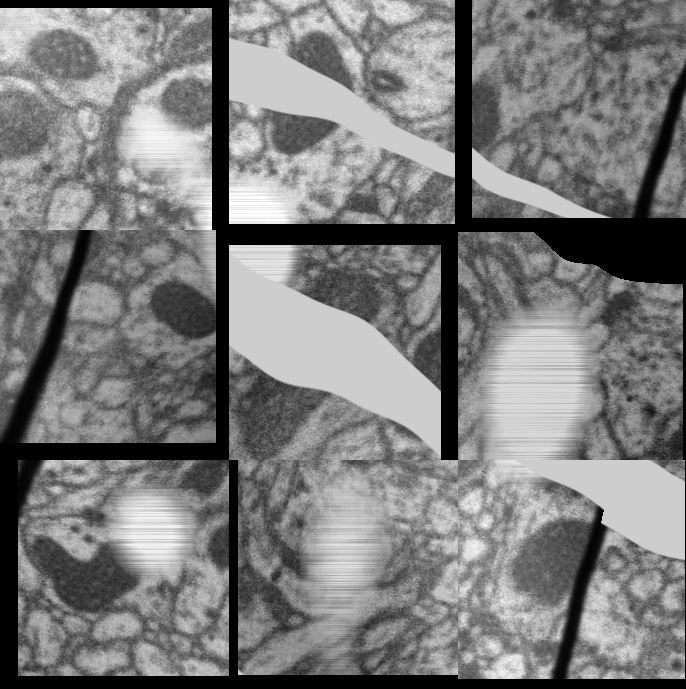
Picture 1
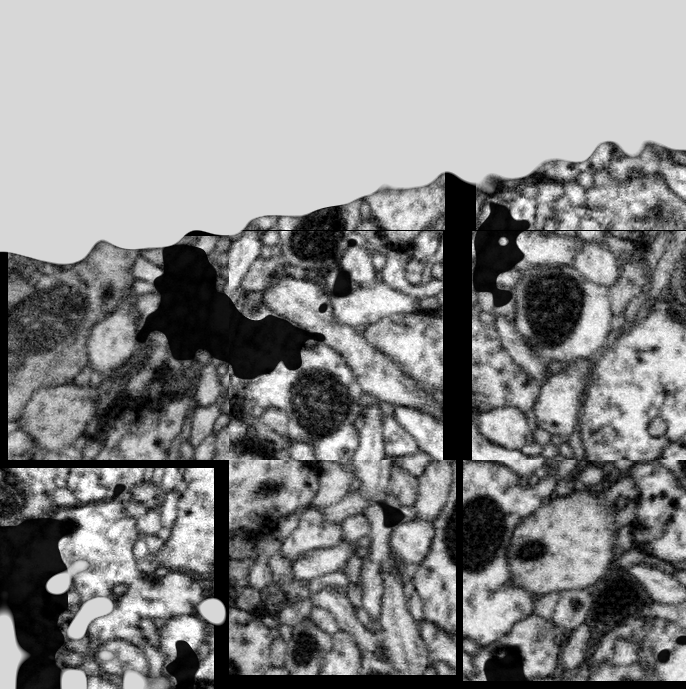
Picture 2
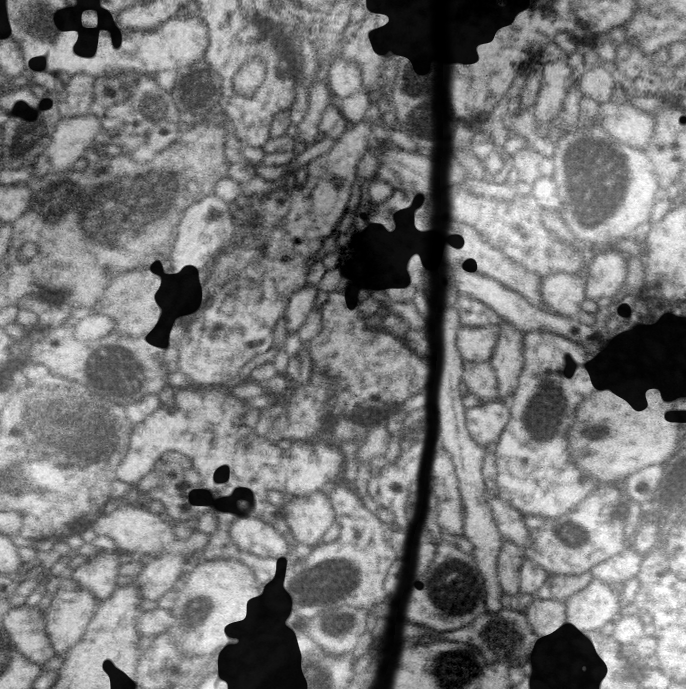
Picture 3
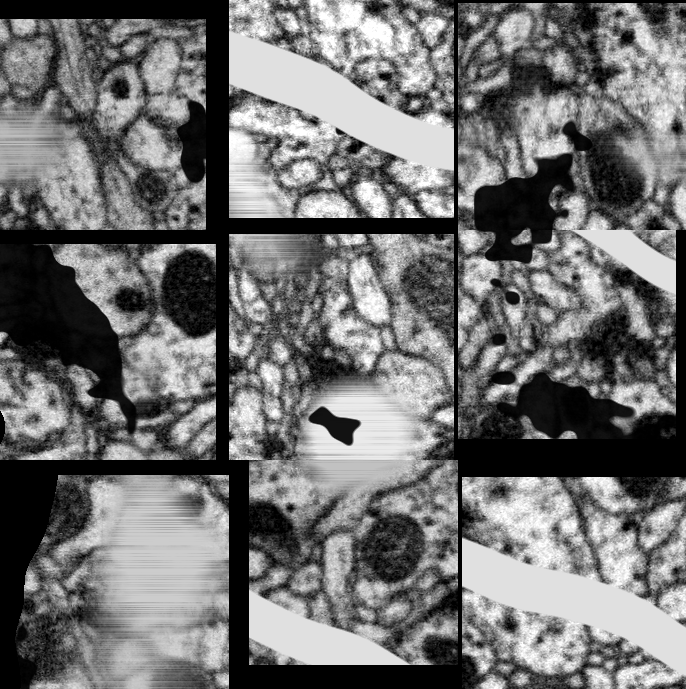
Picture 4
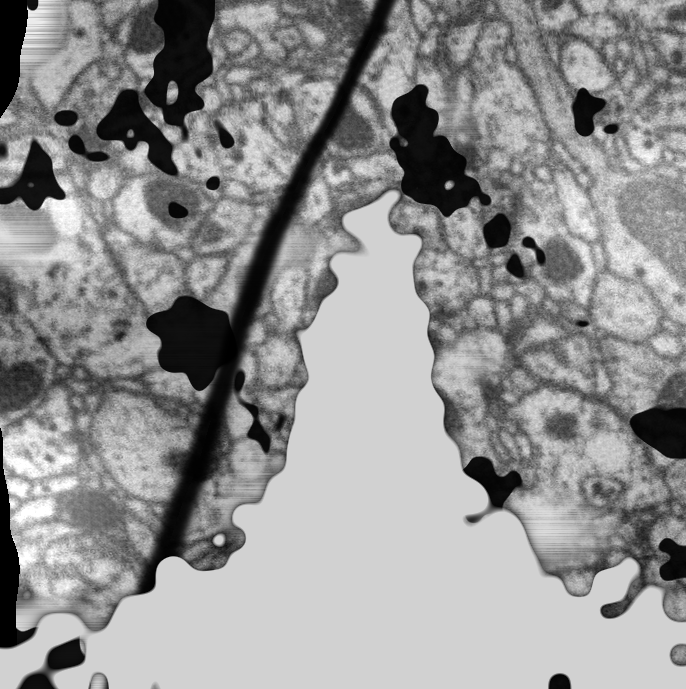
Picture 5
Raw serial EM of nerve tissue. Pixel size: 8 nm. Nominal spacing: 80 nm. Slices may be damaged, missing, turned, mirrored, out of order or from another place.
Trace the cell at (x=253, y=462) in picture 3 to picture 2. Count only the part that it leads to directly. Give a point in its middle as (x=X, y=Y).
(x=93, y=545)

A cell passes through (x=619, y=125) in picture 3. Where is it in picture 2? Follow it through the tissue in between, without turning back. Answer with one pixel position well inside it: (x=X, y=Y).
(x=596, y=262)

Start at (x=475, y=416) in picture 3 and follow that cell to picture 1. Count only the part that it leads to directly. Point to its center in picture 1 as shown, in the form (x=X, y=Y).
(x=244, y=143)

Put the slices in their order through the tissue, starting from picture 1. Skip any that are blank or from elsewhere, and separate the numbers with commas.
1, 5, 4, 2, 3

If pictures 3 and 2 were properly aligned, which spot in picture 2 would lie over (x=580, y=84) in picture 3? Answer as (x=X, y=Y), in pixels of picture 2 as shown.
(x=544, y=219)

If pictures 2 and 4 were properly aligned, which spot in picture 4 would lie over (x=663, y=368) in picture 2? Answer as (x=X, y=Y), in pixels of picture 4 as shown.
(x=525, y=521)

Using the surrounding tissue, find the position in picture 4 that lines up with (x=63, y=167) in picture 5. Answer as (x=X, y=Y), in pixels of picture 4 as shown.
(x=73, y=646)

